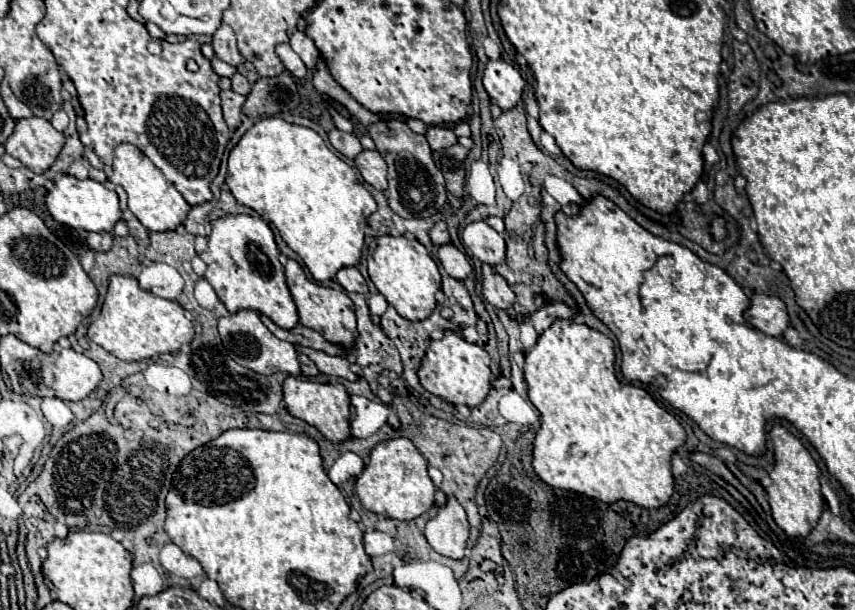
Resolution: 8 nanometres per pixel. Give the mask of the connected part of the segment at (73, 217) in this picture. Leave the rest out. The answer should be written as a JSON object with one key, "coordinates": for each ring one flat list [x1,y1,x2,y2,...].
{"coordinates":[[60,175,54,181,52,189,46,191,44,201,46,201,46,207,48,207,50,215,58,223,74,227,74,229,96,231,96,233,112,231,116,221,122,219,122,213,118,209,118,195,116,195,116,191,106,189,102,183,98,183,98,181,90,179,90,177,80,181,80,179,72,177,72,175]]}

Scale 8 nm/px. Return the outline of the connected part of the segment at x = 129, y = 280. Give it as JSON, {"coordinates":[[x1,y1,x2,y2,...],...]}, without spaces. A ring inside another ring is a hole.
{"coordinates":[[112,275,102,311,88,327,88,337,122,361,142,361,162,353,178,353,182,345,192,343,194,327,176,301,140,289,134,277]]}

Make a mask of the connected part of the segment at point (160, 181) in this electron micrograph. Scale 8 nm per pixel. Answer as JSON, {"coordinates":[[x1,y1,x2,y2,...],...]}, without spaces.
{"coordinates":[[122,143,116,147,110,181,114,185,120,185,128,193,128,209,148,231,174,231,178,225,184,223,190,211,186,199,174,189,172,183,164,179,162,171,132,143]]}

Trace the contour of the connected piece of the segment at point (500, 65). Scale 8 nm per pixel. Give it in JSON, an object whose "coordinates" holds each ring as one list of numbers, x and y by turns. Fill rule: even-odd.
{"coordinates":[[502,59,488,61,482,81,484,81,484,87,490,95,490,99,502,111,510,111,512,107,516,107,516,103,522,97,522,89,524,89,522,75]]}

